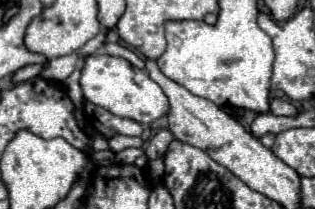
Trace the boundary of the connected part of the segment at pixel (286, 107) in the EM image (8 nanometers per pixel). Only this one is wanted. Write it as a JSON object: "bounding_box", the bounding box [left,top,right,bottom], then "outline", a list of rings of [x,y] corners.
{"bounding_box":[270,99,298,115],"outline":[[[272,99],[272,103],[270,103],[270,111],[272,111],[274,115],[296,115],[298,109],[296,109],[292,103],[288,103],[288,101]]]}

